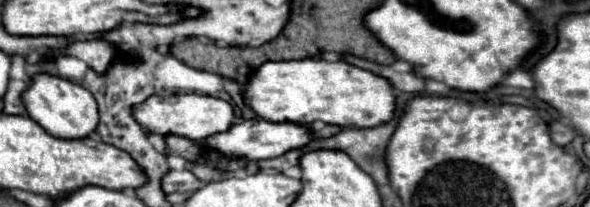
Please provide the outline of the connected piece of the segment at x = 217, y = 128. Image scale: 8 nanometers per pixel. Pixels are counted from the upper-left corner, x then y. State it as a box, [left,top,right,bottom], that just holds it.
[133,93,233,141]

